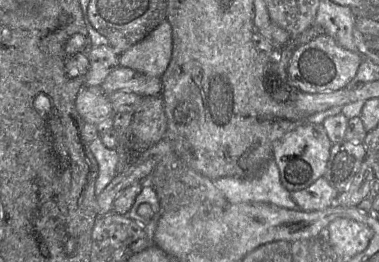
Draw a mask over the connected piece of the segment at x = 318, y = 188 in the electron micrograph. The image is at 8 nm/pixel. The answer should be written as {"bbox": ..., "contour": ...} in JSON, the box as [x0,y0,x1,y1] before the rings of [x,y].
{"bbox":[291,176,338,212],"contour":[[[322,176],[307,188],[291,192],[291,197],[300,207],[300,211],[310,212],[332,206],[338,194],[337,189],[329,183],[325,176]]]}

